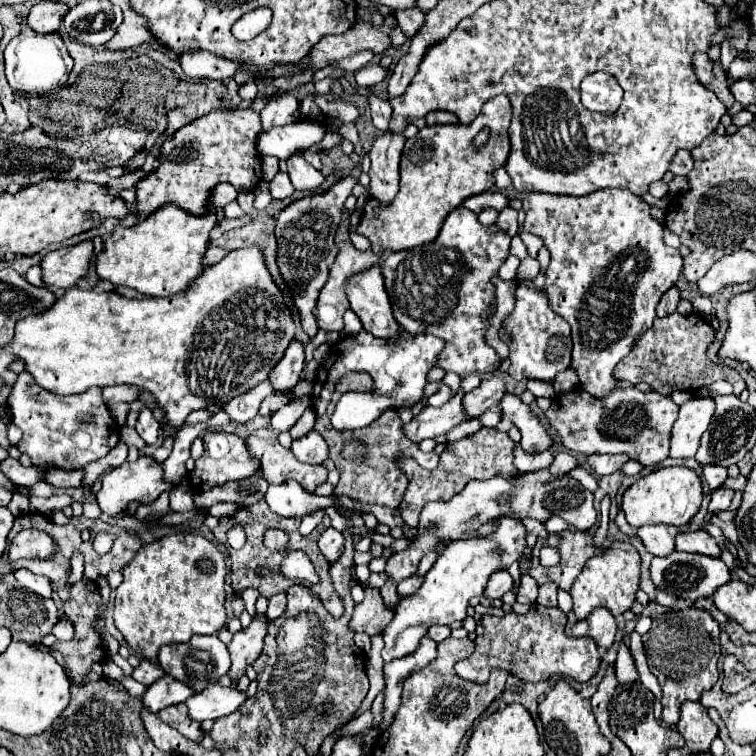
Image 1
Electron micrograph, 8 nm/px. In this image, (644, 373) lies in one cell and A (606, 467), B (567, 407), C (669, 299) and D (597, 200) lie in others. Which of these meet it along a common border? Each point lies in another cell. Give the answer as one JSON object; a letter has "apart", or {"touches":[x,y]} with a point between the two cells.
{"A":"apart","B":{"touches":[660,393]},"C":{"touches":[666,315]},"D":{"touches":[630,349]}}

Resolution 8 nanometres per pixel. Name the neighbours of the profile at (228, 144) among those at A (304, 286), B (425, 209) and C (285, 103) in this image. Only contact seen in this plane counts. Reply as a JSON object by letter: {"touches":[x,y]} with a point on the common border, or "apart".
{"A":"apart","B":"apart","C":{"touches":[260,121]}}

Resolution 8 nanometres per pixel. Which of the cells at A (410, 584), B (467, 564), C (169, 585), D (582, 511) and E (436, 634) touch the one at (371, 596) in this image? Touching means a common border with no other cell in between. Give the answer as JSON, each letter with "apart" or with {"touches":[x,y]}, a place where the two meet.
{"A":"apart","B":{"touches":[389,622]},"C":"apart","D":{"touches":[383,602]},"E":"apart"}

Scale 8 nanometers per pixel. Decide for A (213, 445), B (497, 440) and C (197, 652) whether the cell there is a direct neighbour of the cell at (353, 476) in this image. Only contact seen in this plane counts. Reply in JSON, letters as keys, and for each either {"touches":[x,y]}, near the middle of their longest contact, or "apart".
{"A":"apart","B":{"touches":[406,473]},"C":"apart"}

